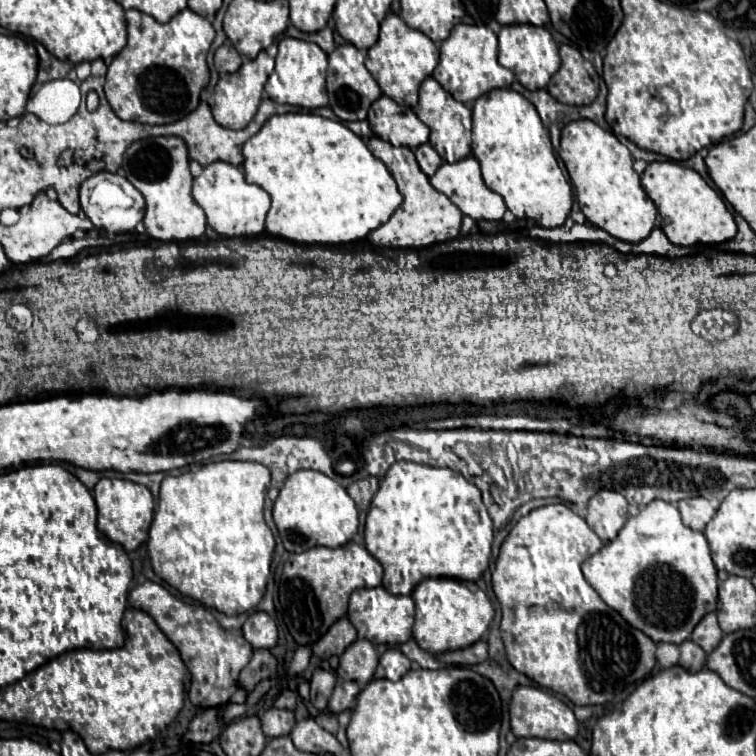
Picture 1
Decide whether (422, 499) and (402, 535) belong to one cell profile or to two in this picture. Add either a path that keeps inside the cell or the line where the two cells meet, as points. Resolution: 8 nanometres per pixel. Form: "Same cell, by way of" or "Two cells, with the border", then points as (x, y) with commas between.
Same cell, by way of (404, 530)

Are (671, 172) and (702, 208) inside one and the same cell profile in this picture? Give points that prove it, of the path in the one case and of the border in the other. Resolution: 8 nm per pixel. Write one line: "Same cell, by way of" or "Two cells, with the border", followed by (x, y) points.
Same cell, by way of (687, 188)

